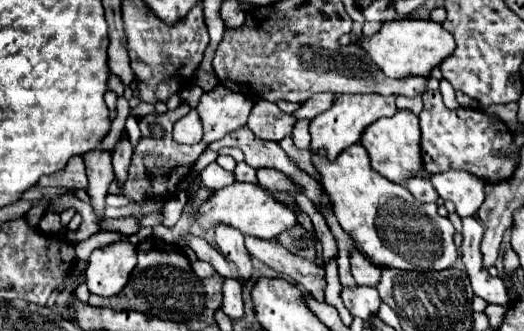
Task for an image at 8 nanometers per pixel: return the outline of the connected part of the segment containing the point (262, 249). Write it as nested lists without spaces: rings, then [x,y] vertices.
[[[245,239],[247,251],[251,257],[261,259],[265,265],[275,269],[287,279],[293,279],[297,285],[305,287],[317,301],[325,302],[325,269],[321,265],[315,265],[313,261],[307,261],[303,257],[297,257],[289,253],[285,247],[281,247],[275,241],[263,241],[263,239]]]

